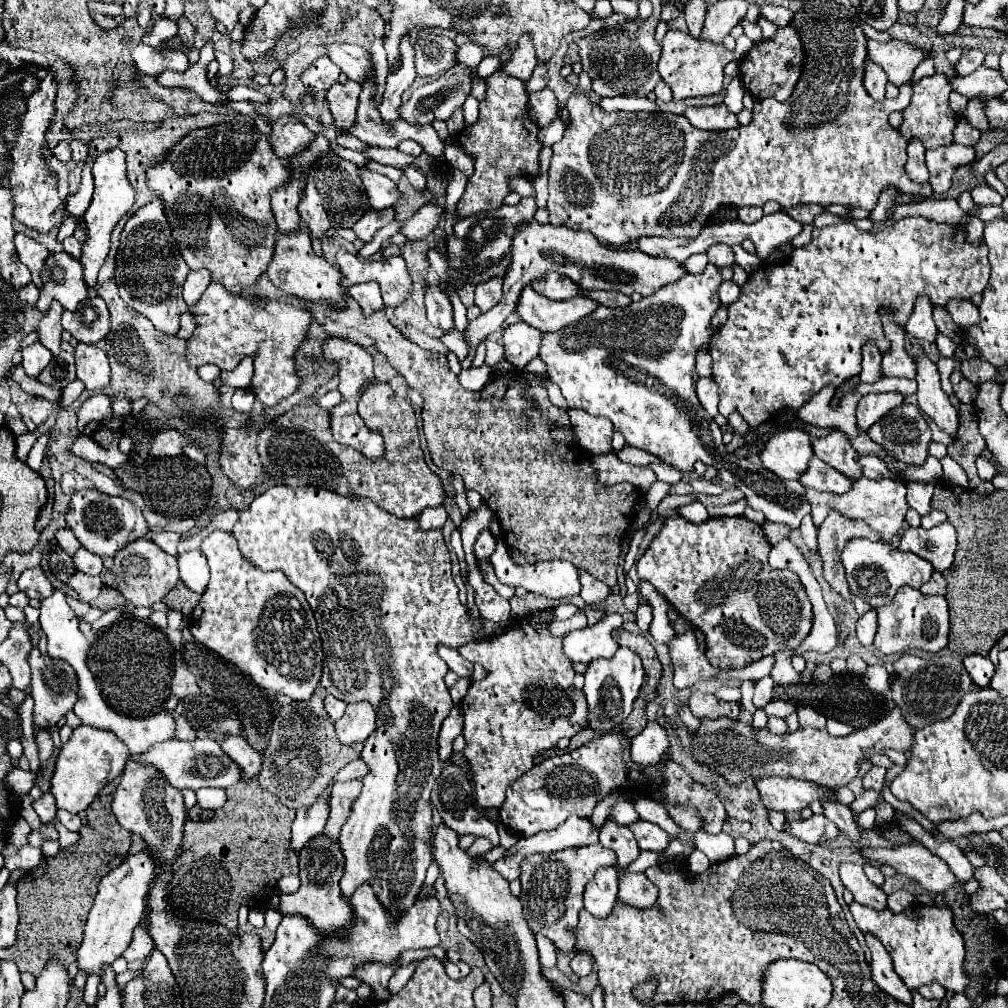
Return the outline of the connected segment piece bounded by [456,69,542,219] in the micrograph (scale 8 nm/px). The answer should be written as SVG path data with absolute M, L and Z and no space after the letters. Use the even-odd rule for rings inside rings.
M502 69L492 73L486 81L486 99L480 101L480 115L474 125L464 127L456 141L472 157L474 173L468 177L466 191L456 203L458 219L466 219L480 211L494 211L504 205L504 197L510 193L510 177L534 179L538 175L538 155L542 143L538 141L538 125L528 113L526 83L504 73Z

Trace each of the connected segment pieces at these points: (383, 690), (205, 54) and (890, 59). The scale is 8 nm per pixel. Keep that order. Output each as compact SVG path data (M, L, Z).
M276 485L272 487L270 491L258 495L250 507L246 511L240 511L240 519L236 521L234 529L232 529L232 535L236 537L238 545L240 545L240 551L246 559L250 559L252 563L256 563L256 567L264 569L264 571L272 571L272 569L280 569L286 573L286 577L290 579L290 583L294 583L304 595L306 595L306 601L310 603L312 611L314 611L314 617L318 621L318 631L320 631L320 637L322 637L322 643L324 643L324 671L322 671L322 687L338 697L340 701L368 701L374 711L376 711L376 731L372 733L372 737L366 739L366 745L362 749L362 761L368 765L368 773L362 777L362 791L358 795L358 799L352 803L350 807L350 815L340 831L340 837L338 837L338 845L342 849L342 855L344 855L344 875L340 879L340 891L342 891L342 897L346 901L346 905L352 909L352 895L354 891L368 883L378 901L382 903L386 915L402 915L406 909L410 909L416 899L418 899L418 893L424 885L424 877L426 877L426 869L428 865L432 863L432 853L430 853L430 847L428 847L428 839L432 837L432 809L430 809L430 791L436 783L436 779L440 777L440 769L442 769L442 761L438 757L438 743L436 743L436 737L438 737L438 731L440 731L440 725L444 721L444 717L450 713L452 709L452 699L450 699L450 693L448 693L448 687L444 685L444 675L448 673L448 665L438 657L436 653L436 645L438 643L444 643L444 645L450 645L450 647L460 647L464 643L470 643L474 641L476 633L474 633L474 627L472 627L472 621L468 617L468 609L460 603L458 599L458 587L454 585L454 579L452 579L452 571L450 571L450 553L444 545L444 539L442 539L442 531L438 529L420 529L418 527L418 521L412 517L412 519L398 519L396 515L390 515L388 511L380 509L374 501L368 501L368 499L352 499L352 497L344 497L344 495L338 495L336 491L332 489L324 489L324 487L312 487L312 485L306 485L306 487L288 487L288 485Z
M207 42L200 50L199 60L190 69L186 69L182 73L166 69L156 77L156 81L162 87L188 87L200 99L215 106L222 106L224 102L229 100L228 95L224 91L218 90L218 87L212 87L207 78L207 66L214 59L213 45Z
M890 39L886 43L880 41L868 41L868 57L876 63L880 63L888 75L888 81L896 87L904 85L912 73L914 67L924 59L924 49L910 47L908 43Z

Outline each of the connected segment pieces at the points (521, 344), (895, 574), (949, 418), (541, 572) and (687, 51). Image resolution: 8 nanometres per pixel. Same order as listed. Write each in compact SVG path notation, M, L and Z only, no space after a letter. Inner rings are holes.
M524 321L508 325L504 329L504 337L502 337L506 359L518 369L526 367L532 359L536 359L540 355L542 335L544 335L542 331L530 327Z
M854 539L852 543L848 543L842 555L842 563L852 595L864 599L874 609L878 609L880 605L888 605L894 599L898 587L910 585L914 589L920 589L932 577L932 565L926 559L902 551L898 553L892 549L890 543L872 543L868 539Z
M906 333L906 347L912 357L918 359L918 407L924 415L928 415L944 433L952 439L958 435L958 411L950 403L950 397L940 389L938 367L924 355L918 339Z
M498 539L498 547L494 551L494 555L490 557L496 575L502 583L518 587L522 585L524 589L544 595L544 597L552 597L552 599L562 599L562 597L574 597L580 593L580 583L576 579L576 567L570 561L562 561L562 559L554 559L554 561L540 561L536 565L518 565L514 563L514 559L510 557L510 553L506 551L506 545L502 539Z
M668 31L666 37L662 39L662 57L658 61L658 73L670 85L674 99L716 95L722 91L724 67L730 61L741 61L748 53L748 49L752 47L753 42L745 34L736 40L734 51L728 51L722 43L700 43L698 39L690 37L688 33Z

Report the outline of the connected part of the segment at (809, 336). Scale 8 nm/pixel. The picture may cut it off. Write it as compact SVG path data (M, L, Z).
M910 215L910 217L904 217L902 221L898 221L892 229L882 229L882 231L876 231L876 233L870 233L870 231L860 231L856 225L852 223L836 223L836 225L828 225L828 227L822 227L822 229L814 229L812 231L812 239L808 245L804 247L798 247L792 251L790 259L782 265L762 265L760 269L756 269L754 273L750 273L748 281L742 285L740 289L740 297L728 305L728 321L724 327L720 327L712 339L710 339L710 355L714 359L714 365L712 365L712 377L716 379L718 387L720 387L720 413L724 417L728 417L732 411L738 411L746 423L754 429L758 427L760 423L768 421L770 415L774 415L776 411L782 411L782 409L798 409L802 407L804 403L808 403L822 387L826 385L834 385L834 387L840 387L846 379L854 377L854 375L860 375L862 371L862 347L872 341L880 353L886 353L890 351L890 341L884 337L884 329L882 329L882 319L880 319L880 309L886 309L894 315L896 319L896 325L900 327L906 327L908 323L908 317L914 309L914 303L920 295L926 295L930 297L930 303L932 307L944 307L950 299L964 299L964 301L970 301L972 295L976 293L982 293L986 283L988 283L988 277L990 277L990 263L988 263L988 247L984 241L980 243L970 243L968 237L966 237L966 231L958 225L946 225L946 223L936 223L936 221L928 221L924 217L918 217L918 215Z

